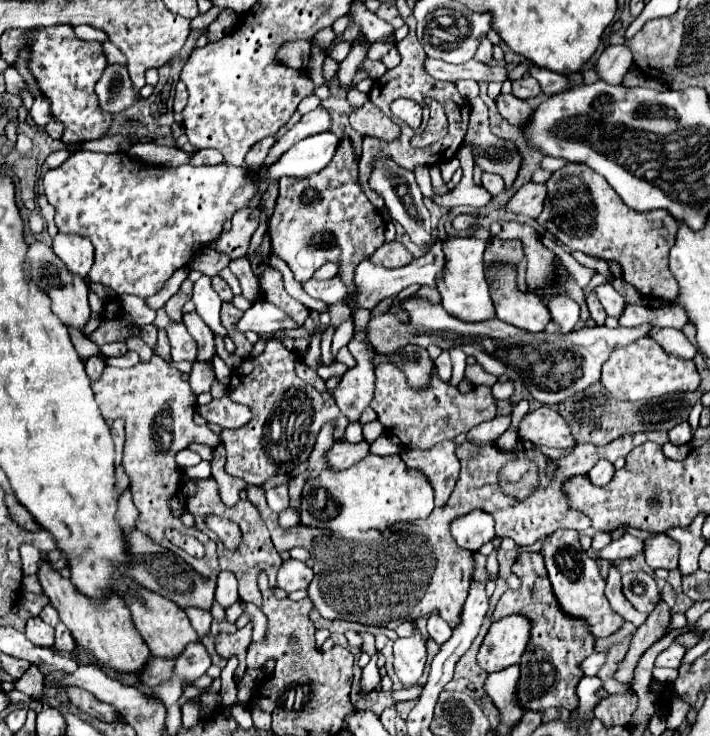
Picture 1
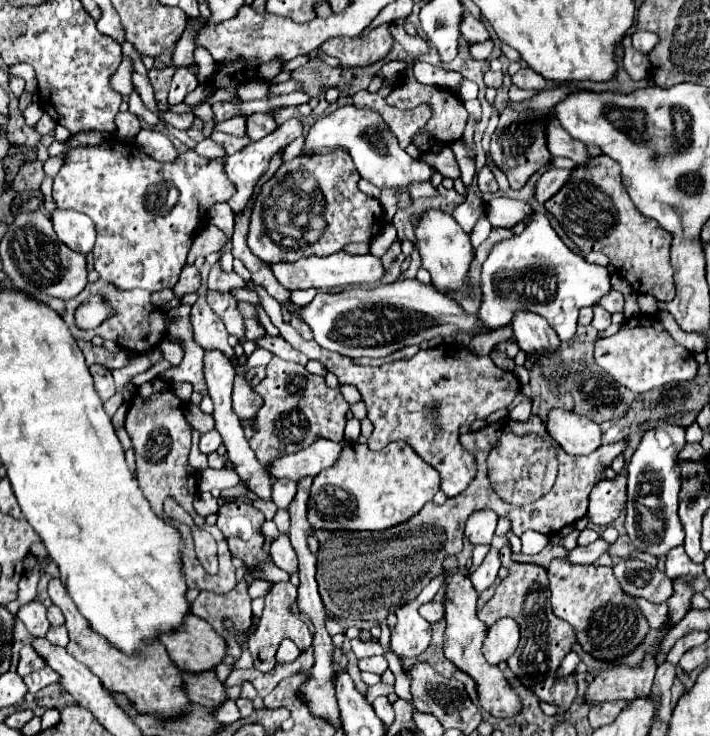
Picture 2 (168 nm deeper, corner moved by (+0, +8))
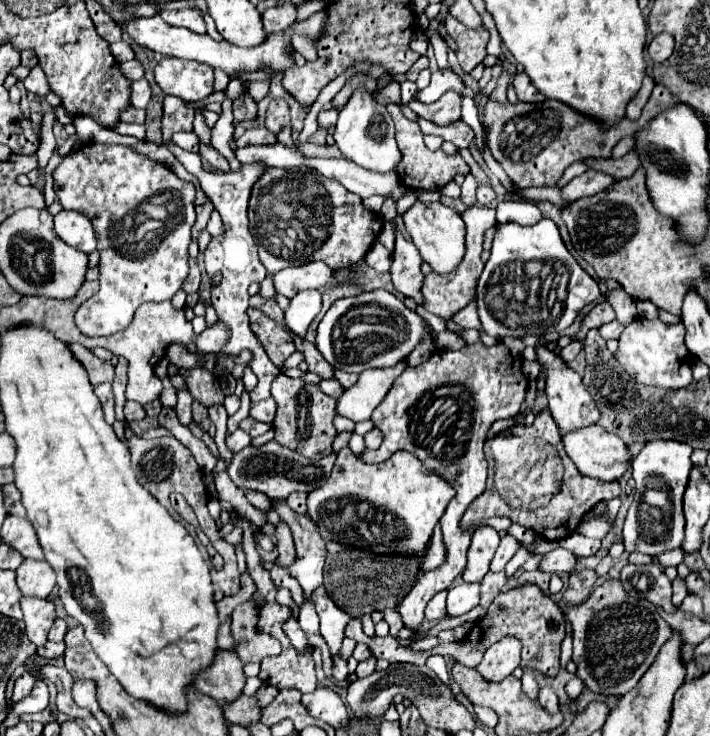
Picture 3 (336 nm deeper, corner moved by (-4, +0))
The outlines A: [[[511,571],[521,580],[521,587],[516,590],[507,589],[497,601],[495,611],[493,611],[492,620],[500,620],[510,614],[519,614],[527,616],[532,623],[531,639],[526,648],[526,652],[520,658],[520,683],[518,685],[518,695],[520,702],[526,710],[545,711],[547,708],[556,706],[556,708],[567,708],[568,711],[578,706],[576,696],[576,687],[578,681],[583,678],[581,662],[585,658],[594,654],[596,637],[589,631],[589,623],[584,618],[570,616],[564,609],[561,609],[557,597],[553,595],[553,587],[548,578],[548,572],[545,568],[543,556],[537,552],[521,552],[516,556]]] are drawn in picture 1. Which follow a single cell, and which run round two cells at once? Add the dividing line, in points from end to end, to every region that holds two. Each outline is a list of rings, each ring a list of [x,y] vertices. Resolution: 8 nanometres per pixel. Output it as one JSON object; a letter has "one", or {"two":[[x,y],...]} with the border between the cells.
{"A":"one"}

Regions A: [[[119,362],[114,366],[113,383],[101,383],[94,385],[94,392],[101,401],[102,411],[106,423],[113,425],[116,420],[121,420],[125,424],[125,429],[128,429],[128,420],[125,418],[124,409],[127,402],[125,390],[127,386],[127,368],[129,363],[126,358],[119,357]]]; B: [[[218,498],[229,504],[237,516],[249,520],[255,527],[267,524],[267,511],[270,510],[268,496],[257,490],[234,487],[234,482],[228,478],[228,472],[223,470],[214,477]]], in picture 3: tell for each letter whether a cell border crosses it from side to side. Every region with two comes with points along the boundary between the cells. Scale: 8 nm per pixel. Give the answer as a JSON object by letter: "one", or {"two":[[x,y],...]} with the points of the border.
{"A":{"two":[[112,383],[113,408],[116,419]]},"B":{"two":[[242,489],[244,496],[251,503],[259,510],[266,511]]}}

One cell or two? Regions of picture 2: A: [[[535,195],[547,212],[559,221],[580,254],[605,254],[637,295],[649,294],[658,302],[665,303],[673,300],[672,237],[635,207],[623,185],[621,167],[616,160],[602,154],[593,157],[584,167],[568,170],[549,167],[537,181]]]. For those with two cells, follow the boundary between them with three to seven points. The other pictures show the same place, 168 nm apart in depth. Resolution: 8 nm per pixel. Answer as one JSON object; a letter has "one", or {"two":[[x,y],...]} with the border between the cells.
{"A":{"two":[[574,169],[564,185],[543,204]]}}

